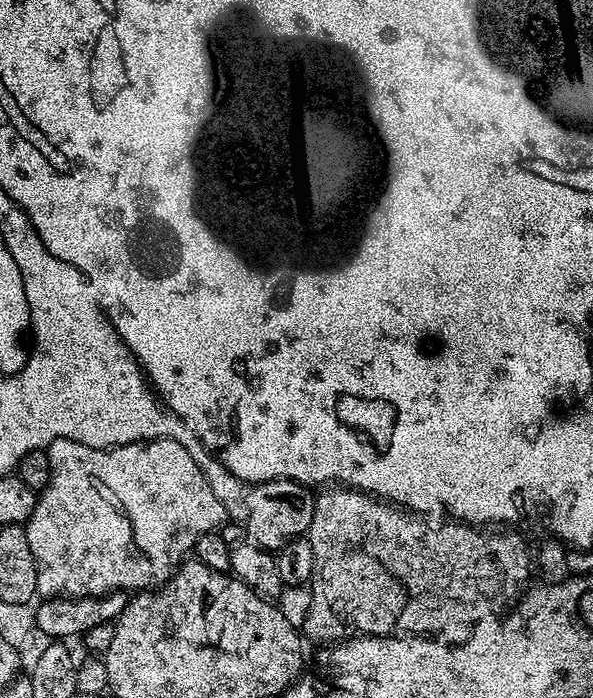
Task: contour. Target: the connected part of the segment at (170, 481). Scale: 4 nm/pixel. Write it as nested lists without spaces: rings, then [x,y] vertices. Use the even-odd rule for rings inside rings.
[[[162,439],[139,444],[124,444],[121,448],[91,448],[73,440],[56,440],[46,451],[50,462],[50,482],[44,487],[44,491],[37,495],[34,514],[30,514],[26,525],[30,550],[34,554],[38,574],[36,591],[41,597],[102,597],[110,592],[135,594],[159,589],[184,563],[186,557],[193,551],[198,538],[217,531],[225,523],[224,507],[220,505],[218,498],[214,498],[214,490],[210,490],[210,482],[206,482],[204,471],[178,442]]]

